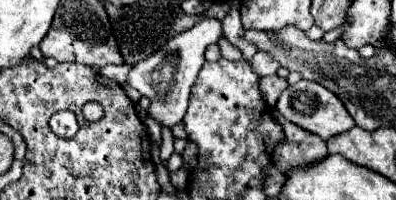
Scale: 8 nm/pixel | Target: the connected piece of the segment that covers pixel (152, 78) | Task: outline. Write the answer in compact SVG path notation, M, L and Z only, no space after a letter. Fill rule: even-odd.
M201 17L191 29L187 29L187 31L175 35L173 39L169 39L149 59L133 65L127 79L123 81L123 87L129 85L151 101L151 105L147 109L147 119L153 119L161 127L167 127L167 129L173 129L177 123L183 121L185 111L187 111L191 85L195 83L197 73L199 73L201 65L205 63L203 53L211 43L217 43L217 39L221 35L223 35L223 25L221 25L219 19Z

